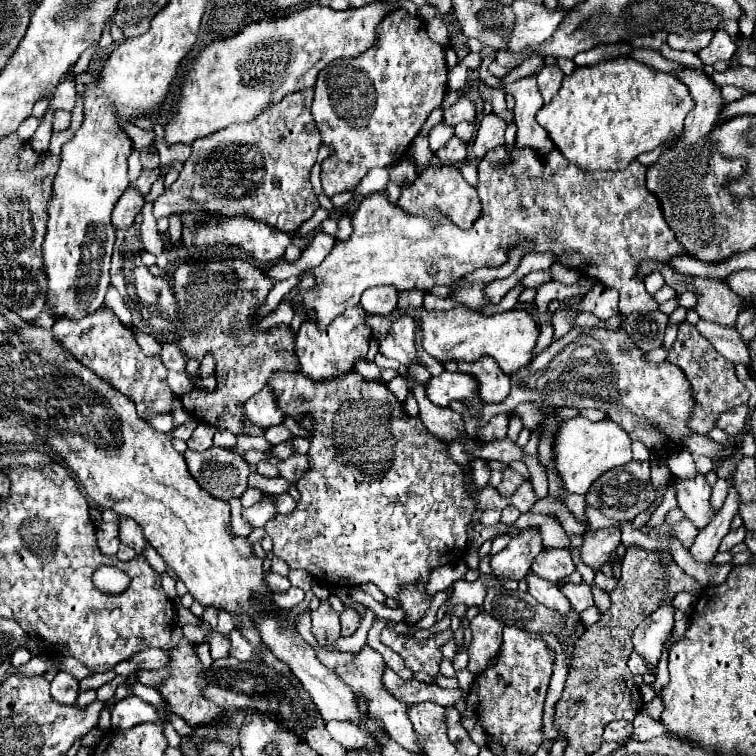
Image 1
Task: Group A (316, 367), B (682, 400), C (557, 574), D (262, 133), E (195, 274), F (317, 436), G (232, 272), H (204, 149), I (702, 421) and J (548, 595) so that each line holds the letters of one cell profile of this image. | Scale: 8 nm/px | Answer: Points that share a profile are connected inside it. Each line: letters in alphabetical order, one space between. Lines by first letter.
A
B
C
D H
E G
F
I
J

